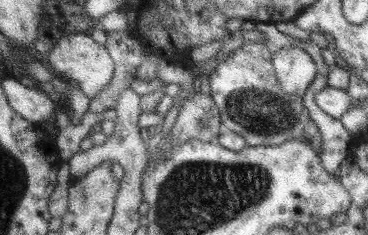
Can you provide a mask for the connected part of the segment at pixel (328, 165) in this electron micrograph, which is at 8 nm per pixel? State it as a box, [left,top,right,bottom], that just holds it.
[300,74,351,175]

